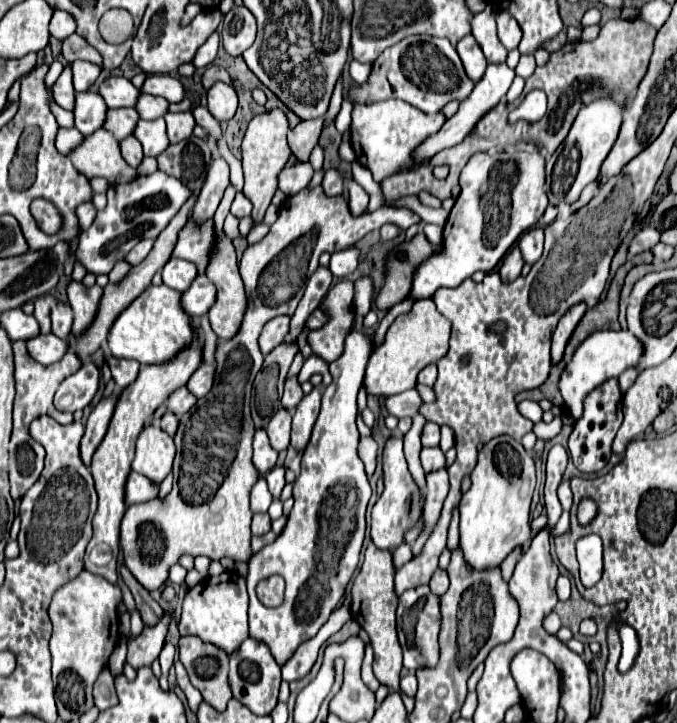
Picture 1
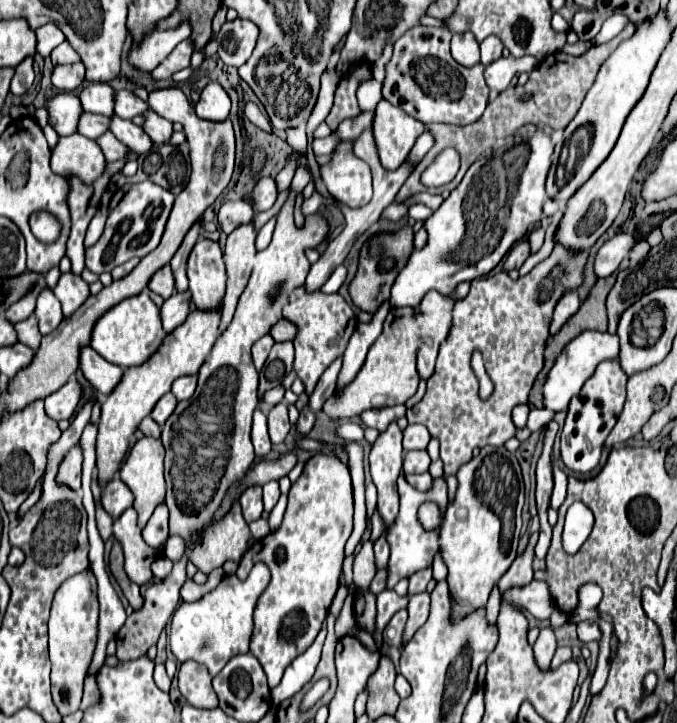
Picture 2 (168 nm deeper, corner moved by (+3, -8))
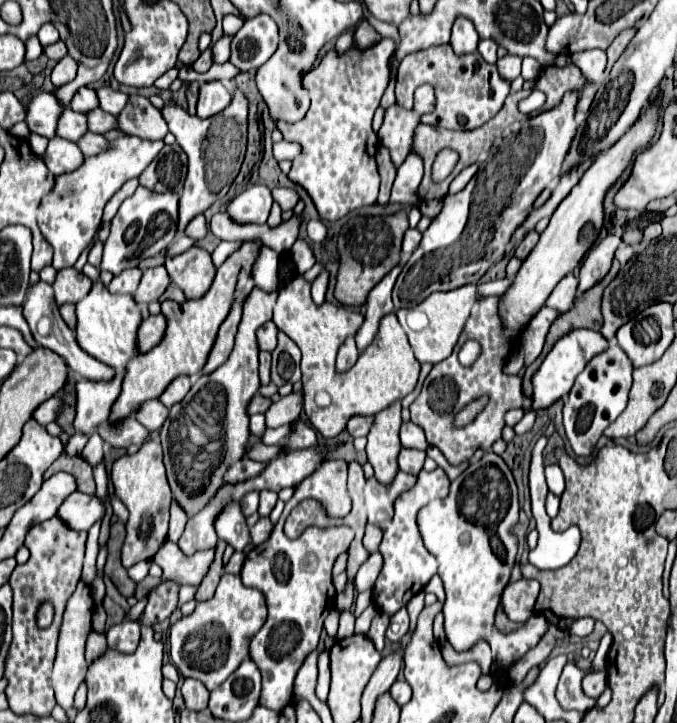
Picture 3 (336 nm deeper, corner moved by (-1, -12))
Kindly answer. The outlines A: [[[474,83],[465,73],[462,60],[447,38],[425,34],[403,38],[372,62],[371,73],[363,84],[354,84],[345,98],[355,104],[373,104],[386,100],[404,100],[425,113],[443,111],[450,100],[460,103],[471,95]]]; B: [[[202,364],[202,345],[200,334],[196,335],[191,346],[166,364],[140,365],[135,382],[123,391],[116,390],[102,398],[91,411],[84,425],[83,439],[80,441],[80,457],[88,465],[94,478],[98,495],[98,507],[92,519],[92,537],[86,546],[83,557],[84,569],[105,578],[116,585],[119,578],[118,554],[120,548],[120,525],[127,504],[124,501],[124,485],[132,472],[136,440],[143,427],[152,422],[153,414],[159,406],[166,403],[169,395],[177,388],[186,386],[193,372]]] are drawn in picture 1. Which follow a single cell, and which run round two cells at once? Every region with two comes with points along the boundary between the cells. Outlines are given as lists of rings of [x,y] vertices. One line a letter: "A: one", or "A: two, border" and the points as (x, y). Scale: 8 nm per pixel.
A: one
B: two, border (120, 391), (114, 406), (114, 412), (108, 423), (108, 428), (94, 450), (88, 464)

